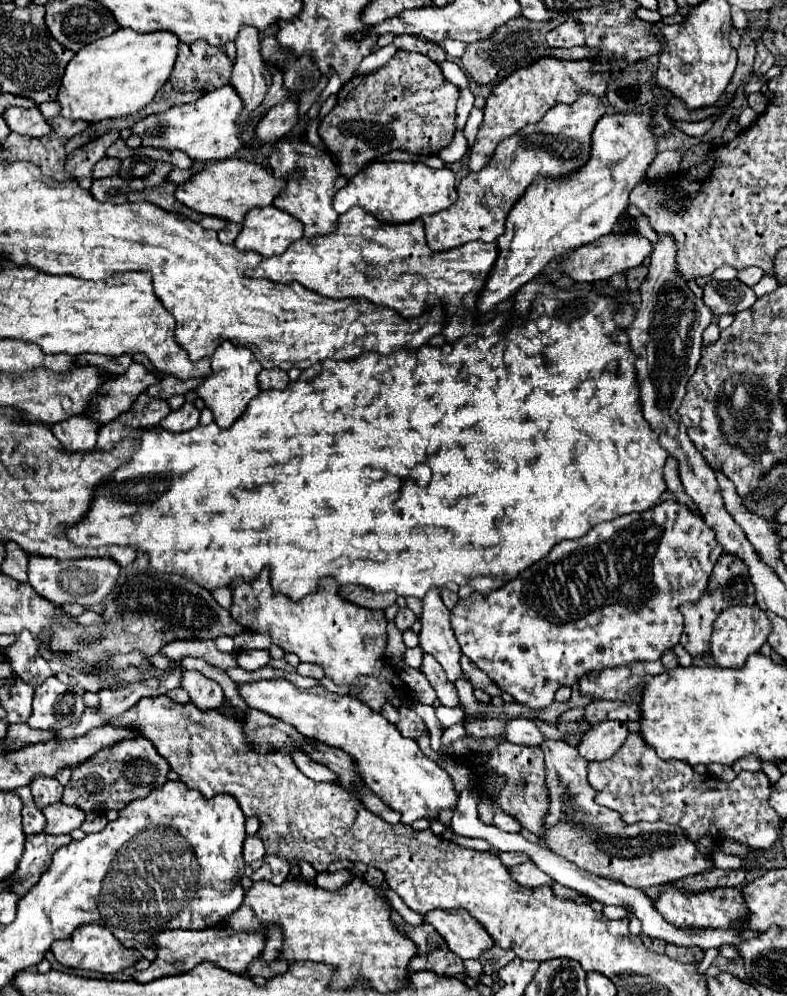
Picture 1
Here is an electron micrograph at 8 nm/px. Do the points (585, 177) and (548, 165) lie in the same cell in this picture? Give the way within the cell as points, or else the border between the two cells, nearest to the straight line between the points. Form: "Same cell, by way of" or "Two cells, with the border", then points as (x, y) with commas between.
Two cells, with the border (530, 186), (540, 176), (545, 176), (549, 179), (559, 179), (574, 174), (578, 168), (581, 168), (589, 161), (591, 150)

